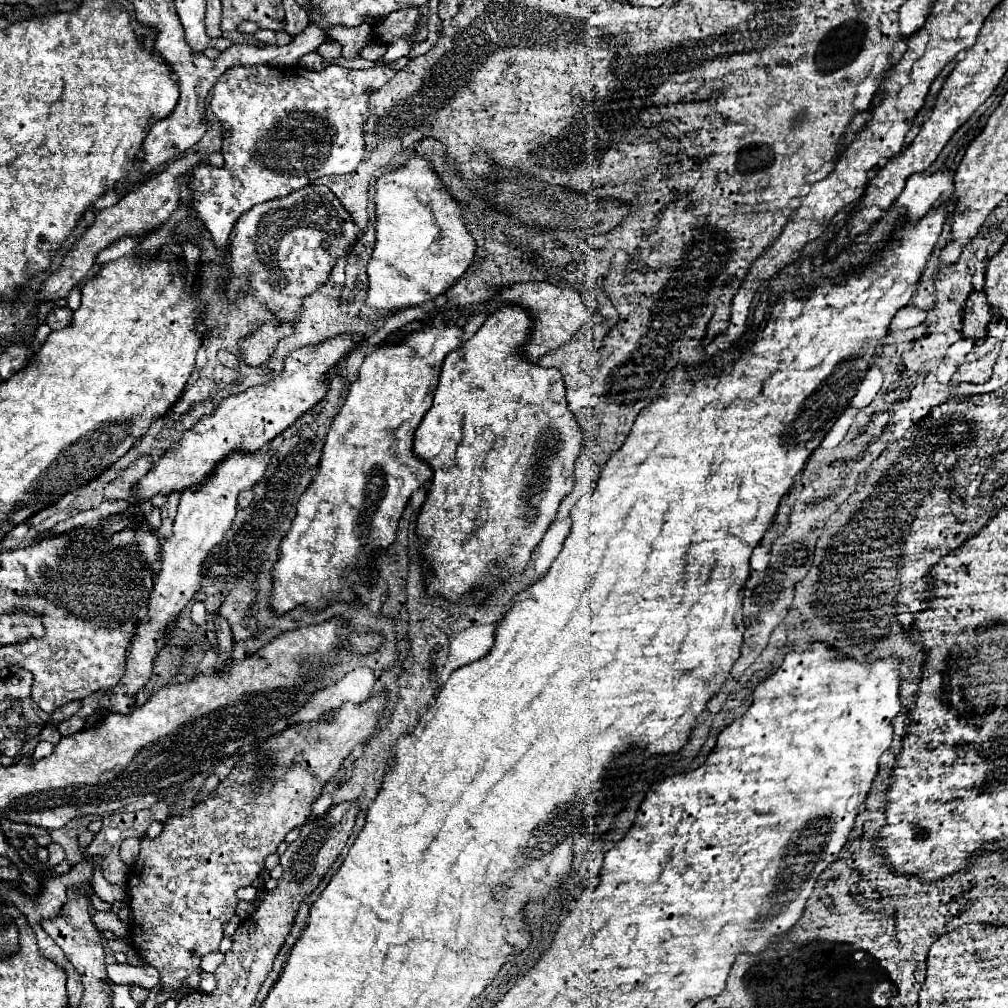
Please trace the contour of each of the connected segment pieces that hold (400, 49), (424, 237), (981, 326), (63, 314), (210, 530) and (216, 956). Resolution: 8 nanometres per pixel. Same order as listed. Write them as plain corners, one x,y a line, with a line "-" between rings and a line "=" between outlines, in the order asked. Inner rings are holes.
399,39
399,41
391,43
387,47
387,53
383,55
383,63
391,63
391,61
395,61
399,57
405,57
411,51
411,47
413,47
413,43
407,41
407,39
=
411,157
409,163
395,171
387,171
375,185
377,201
377,241
373,257
367,265
369,275
369,293
367,305
381,311
401,311
411,305
433,301
443,295
455,281
467,271
469,261
475,255
475,241
469,235
461,207
453,197
443,189
439,177
431,171
429,163
421,157
=
971,293
965,305
965,315
963,315
963,337
965,339
981,339
987,335
987,325
991,321
989,315
989,305
985,299
985,293
=
57,305
51,309
51,313
47,315
47,325
51,329
65,329
69,323
71,323
71,317
73,317
73,311
67,307
67,305
=
261,449
257,453
231,453
225,461
217,465
215,475
201,485
201,489
195,491
185,491
181,493
179,509
173,521
173,531
171,537
167,537
165,543
161,543
161,571
155,577
155,587
147,603
147,615
139,619
137,635
131,641
129,653
127,653
127,665
125,665
125,675
121,681
107,691
99,691
87,699
83,699
81,709
71,717
59,723
59,733
63,737
73,735
77,731
83,731
87,717
91,717
95,711
109,711
109,713
131,713
135,707
135,695
139,689
143,689
151,677
151,667
153,667
153,657
157,655
157,641
165,633
169,621
193,599
195,591
199,589
201,583
201,565
207,559
207,553
211,551
213,545
217,545
227,529
233,523
235,511
237,511
237,495
243,489
251,489
265,473
265,467
271,459
269,449
=
215,951
215,953
209,953
205,959
201,959
201,969
205,973
213,973
221,963
223,963
223,955
219,951

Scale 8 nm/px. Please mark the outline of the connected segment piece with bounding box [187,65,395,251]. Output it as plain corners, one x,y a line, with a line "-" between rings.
331,65
323,71
309,71
305,67
229,67
215,83
211,109
223,125
223,167
197,165
191,171
191,181
187,183
193,191
189,209
203,221
203,225
213,235
215,245
223,251
229,233
237,219
249,211
253,205
285,197
323,175
349,173
363,159
363,125
367,115
367,87
383,87
395,71
389,65
375,65
371,69
347,69
341,65

